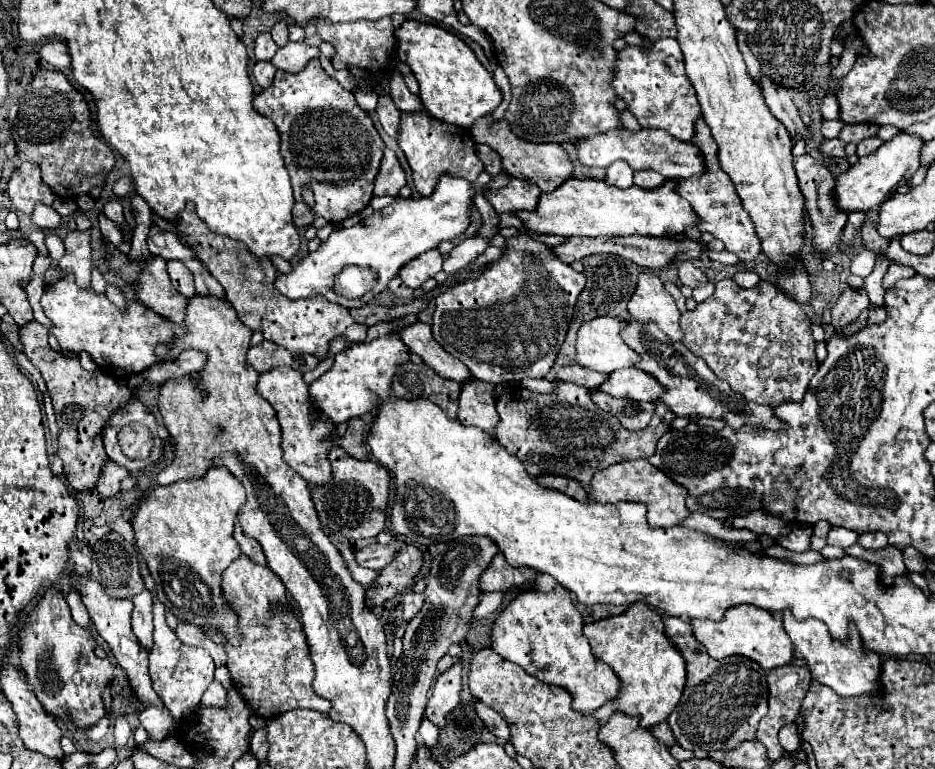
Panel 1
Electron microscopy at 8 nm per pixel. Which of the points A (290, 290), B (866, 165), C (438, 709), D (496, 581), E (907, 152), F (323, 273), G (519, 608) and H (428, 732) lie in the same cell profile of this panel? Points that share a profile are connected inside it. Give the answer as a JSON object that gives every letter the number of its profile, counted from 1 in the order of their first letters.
{"A":1,"B":2,"C":3,"D":4,"E":2,"F":1,"G":5,"H":6}

